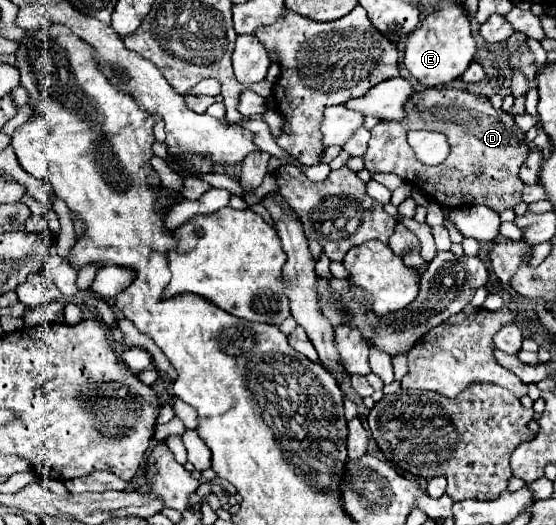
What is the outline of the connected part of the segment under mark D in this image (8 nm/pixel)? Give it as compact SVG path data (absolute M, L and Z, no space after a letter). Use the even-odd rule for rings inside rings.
M432 87L412 95L414 103L408 103L408 121L380 121L372 129L372 139L364 155L366 169L372 173L390 171L404 181L414 183L442 207L454 209L460 205L486 205L496 213L514 209L522 201L522 181L518 169L526 161L530 147L524 143L526 133L516 125L514 117L502 109L494 109L490 99L462 89ZM410 129L438 131L448 137L452 147L444 163L436 167L420 165L412 147L406 143Z

